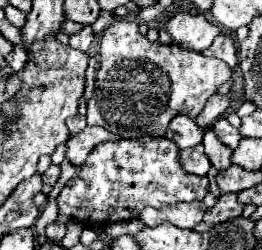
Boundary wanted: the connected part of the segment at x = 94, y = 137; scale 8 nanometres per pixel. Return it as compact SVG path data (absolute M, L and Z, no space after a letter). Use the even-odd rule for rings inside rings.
M86 126L82 132L68 138L68 142L66 142L66 158L68 158L68 162L72 166L80 166L80 164L84 164L84 160L88 158L88 152L92 152L92 148L96 144L110 142L110 140L120 140L120 136L112 136L104 128Z

